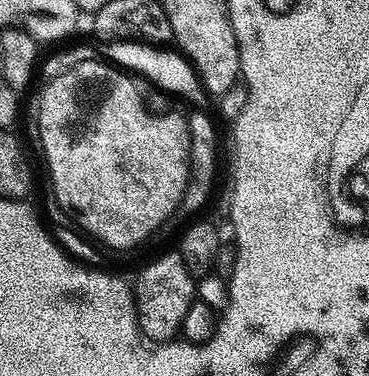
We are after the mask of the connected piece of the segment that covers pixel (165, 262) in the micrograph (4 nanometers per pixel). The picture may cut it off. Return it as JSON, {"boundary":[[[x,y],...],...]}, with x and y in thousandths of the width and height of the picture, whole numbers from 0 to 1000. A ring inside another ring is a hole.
{"boundary":[[[463,665],[455,681],[431,681],[379,718],[377,737],[360,745],[360,785],[377,880],[401,907],[442,920],[488,891],[501,835],[512,835],[512,814],[534,795],[534,755],[493,681],[482,668]]]}

